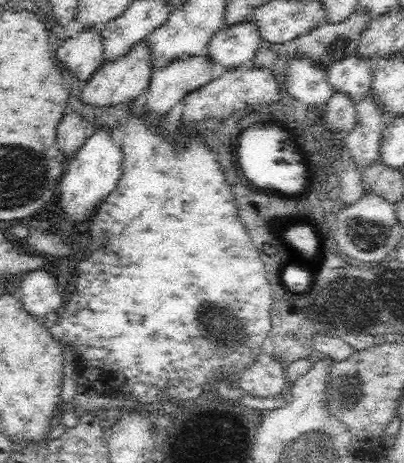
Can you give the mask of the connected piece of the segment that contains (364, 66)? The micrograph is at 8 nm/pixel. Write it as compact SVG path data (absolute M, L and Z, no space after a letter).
M356 52L348 54L326 68L328 82L335 92L349 94L354 101L362 100L371 92L373 66L370 58L360 58Z

